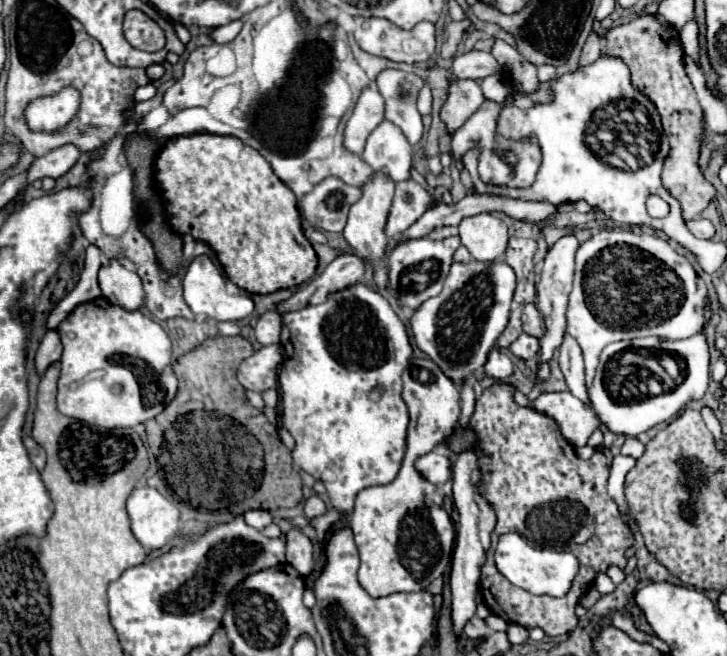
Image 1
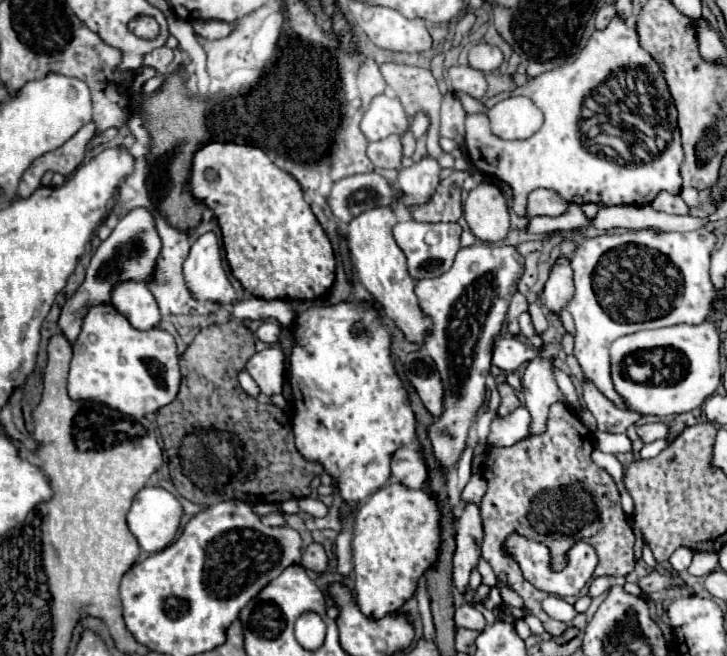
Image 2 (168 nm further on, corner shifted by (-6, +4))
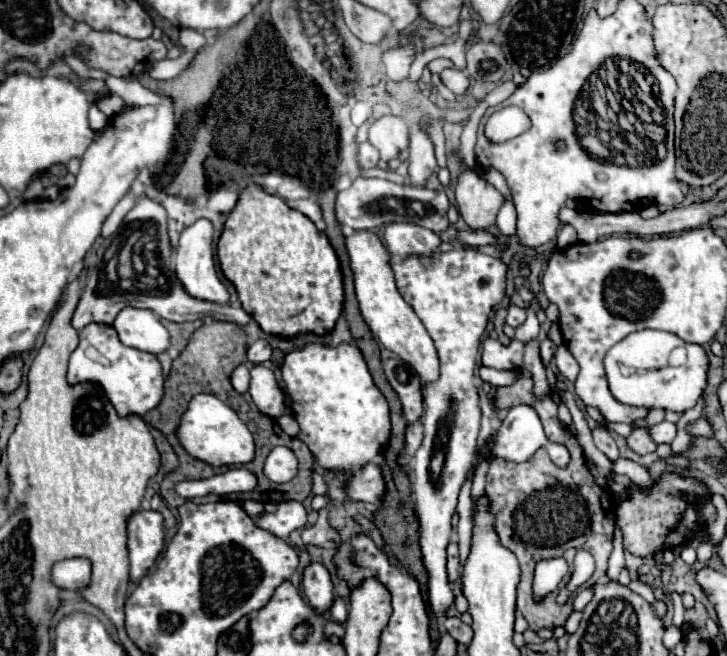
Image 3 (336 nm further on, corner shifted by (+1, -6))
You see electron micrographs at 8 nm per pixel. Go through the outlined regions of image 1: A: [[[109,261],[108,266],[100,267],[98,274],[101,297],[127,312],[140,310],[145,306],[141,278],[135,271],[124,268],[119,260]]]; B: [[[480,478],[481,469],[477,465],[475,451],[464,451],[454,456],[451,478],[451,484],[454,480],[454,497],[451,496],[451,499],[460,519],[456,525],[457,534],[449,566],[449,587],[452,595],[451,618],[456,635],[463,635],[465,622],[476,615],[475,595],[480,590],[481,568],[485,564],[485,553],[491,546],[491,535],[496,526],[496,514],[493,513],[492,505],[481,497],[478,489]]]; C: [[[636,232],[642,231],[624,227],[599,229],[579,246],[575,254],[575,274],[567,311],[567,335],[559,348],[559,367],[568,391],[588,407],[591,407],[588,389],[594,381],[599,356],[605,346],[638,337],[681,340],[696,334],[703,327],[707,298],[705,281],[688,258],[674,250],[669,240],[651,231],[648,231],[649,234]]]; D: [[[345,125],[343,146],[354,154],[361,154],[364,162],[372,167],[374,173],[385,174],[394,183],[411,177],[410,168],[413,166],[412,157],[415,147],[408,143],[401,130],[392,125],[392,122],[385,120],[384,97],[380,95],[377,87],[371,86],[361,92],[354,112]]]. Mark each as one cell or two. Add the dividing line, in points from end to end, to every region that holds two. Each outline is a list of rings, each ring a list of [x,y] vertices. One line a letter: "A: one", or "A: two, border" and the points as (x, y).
A: one
B: one
C: two, border (567, 335), (569, 334), (579, 346), (580, 356), (584, 364), (584, 380), (588, 387)
D: two, border (384, 120), (369, 134), (361, 154)

